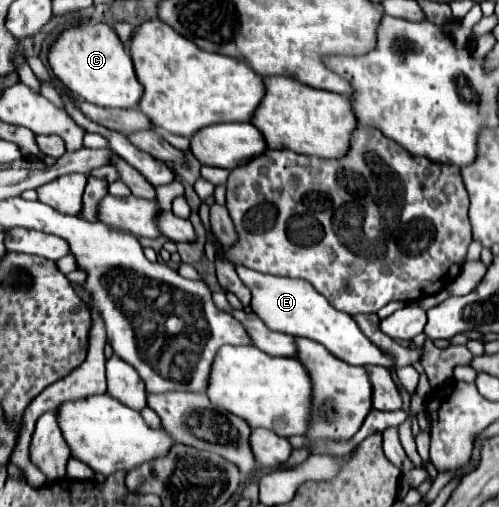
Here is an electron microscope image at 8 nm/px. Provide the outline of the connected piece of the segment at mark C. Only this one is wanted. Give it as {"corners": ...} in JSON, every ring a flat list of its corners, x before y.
{"corners":[[87,22,63,30,51,44,49,68,53,76,75,96,103,108,135,108,143,96,143,86,139,84,133,60,125,46,121,44,115,30,103,22]]}

